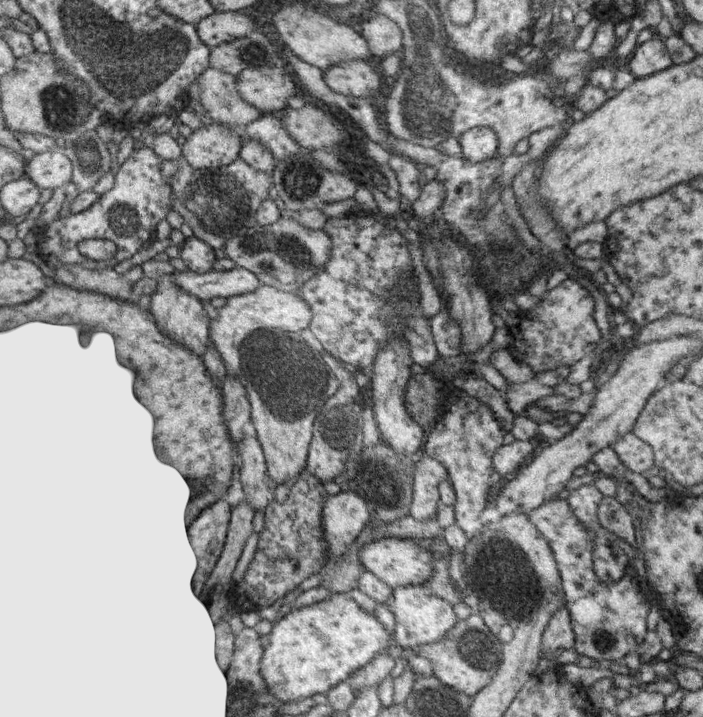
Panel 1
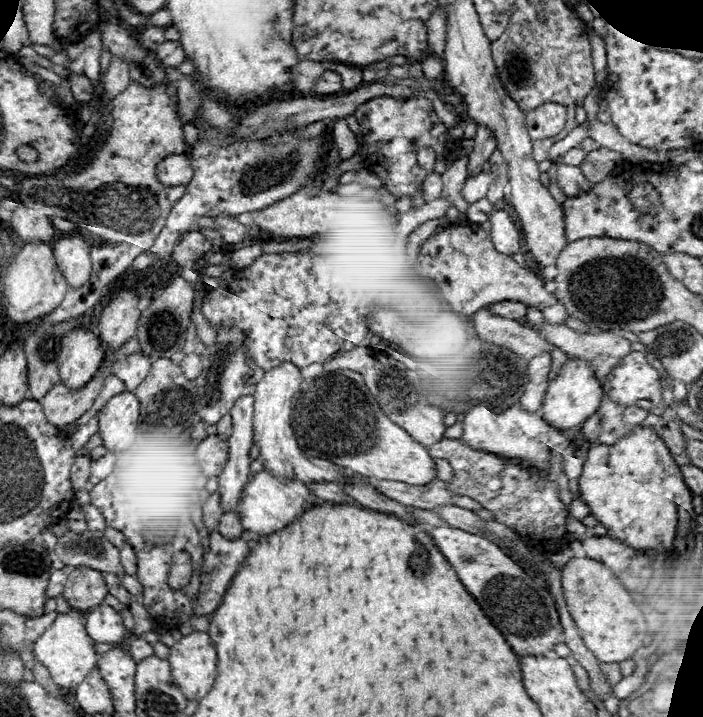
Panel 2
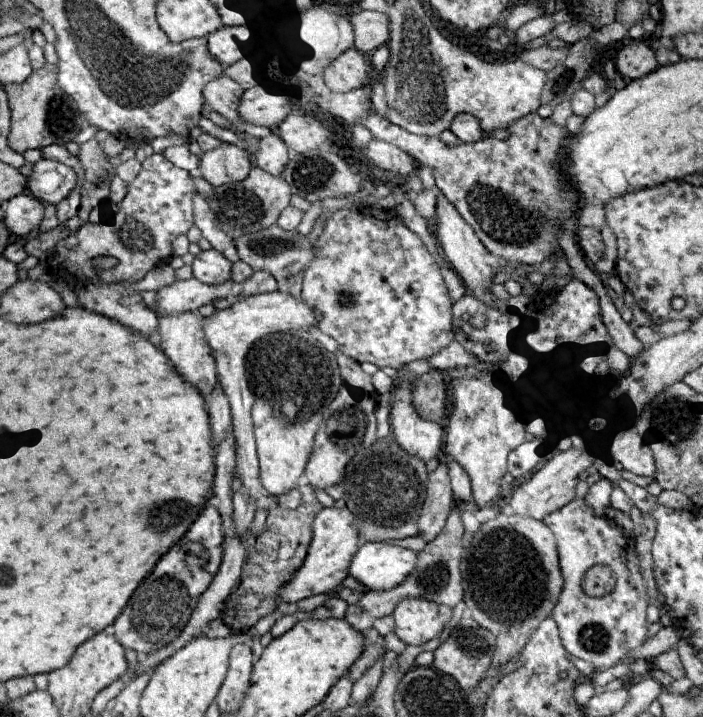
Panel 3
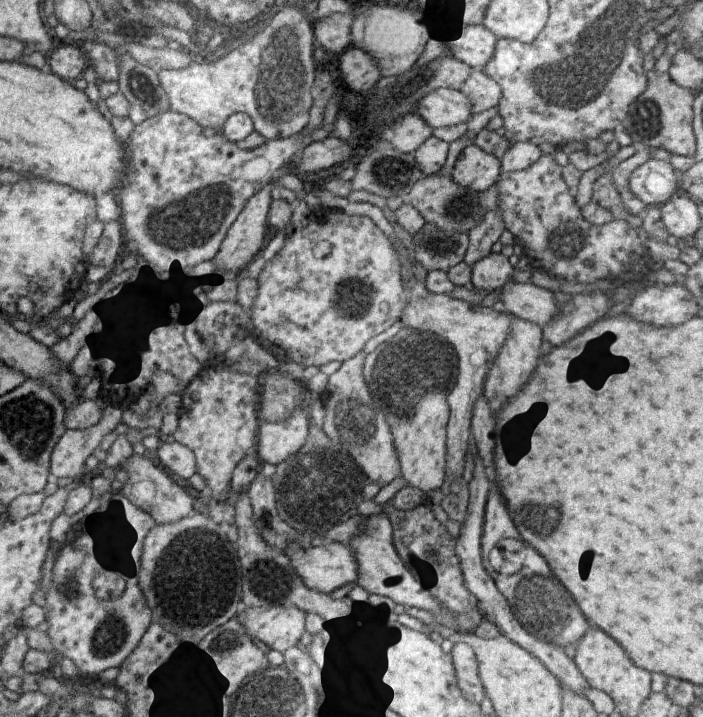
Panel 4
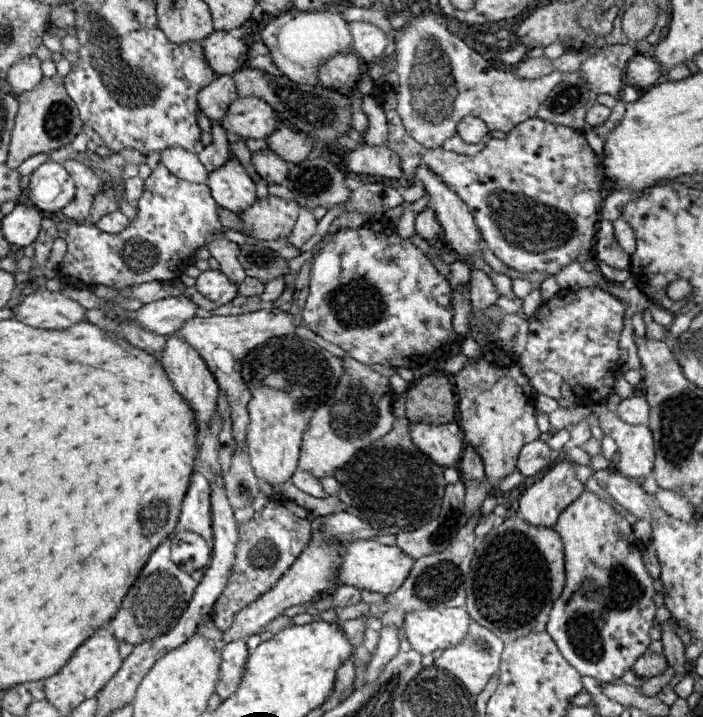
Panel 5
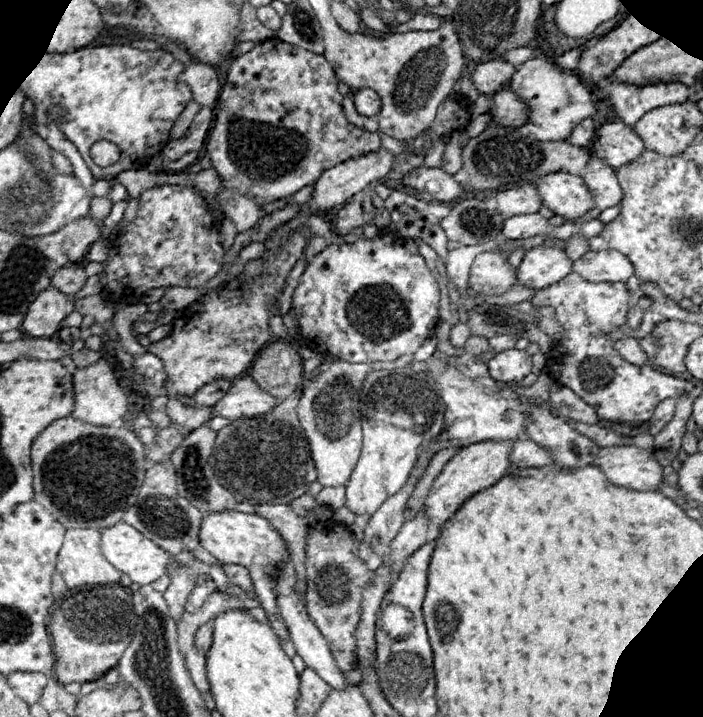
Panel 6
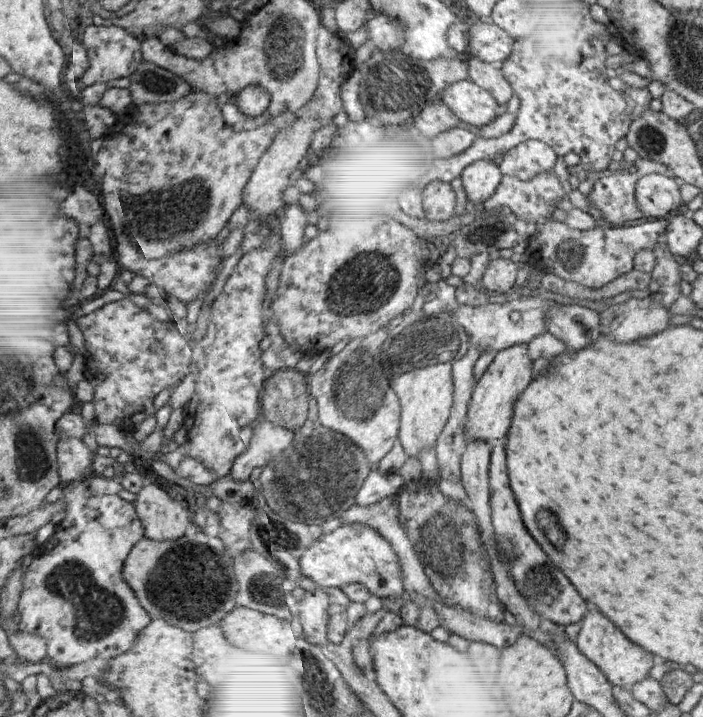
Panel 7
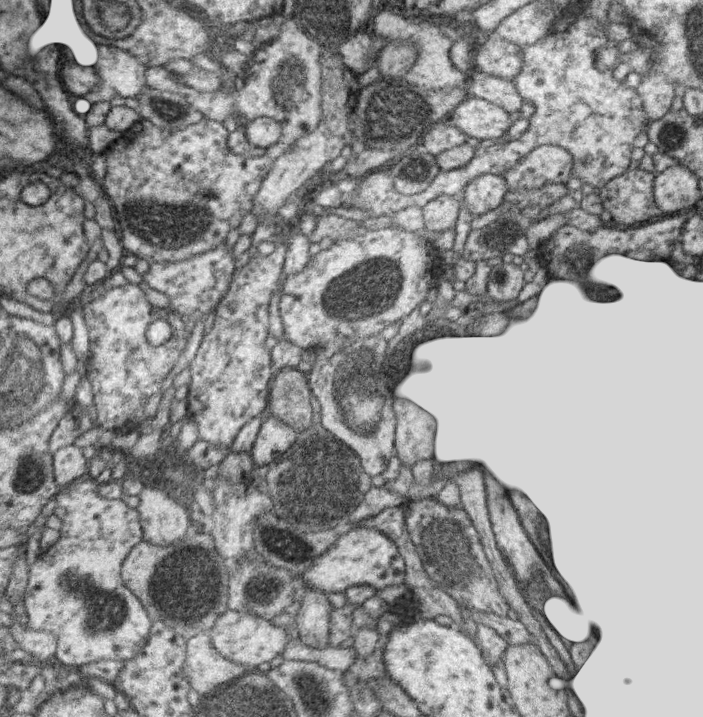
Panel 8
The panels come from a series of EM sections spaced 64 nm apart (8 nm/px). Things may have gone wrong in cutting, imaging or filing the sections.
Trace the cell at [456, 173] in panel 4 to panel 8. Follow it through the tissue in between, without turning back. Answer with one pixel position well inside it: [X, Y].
[486, 194]

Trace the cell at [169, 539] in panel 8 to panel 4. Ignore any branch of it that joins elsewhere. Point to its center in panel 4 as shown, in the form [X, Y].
[148, 486]

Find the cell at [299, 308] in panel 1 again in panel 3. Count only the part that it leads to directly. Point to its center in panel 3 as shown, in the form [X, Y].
[229, 334]

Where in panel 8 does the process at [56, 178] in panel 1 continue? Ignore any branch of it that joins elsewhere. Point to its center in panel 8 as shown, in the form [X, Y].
[677, 190]

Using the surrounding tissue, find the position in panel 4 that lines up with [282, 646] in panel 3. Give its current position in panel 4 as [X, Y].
[420, 646]

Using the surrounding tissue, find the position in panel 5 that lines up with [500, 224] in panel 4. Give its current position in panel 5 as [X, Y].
[207, 238]

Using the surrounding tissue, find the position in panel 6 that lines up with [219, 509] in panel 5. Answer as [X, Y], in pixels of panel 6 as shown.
[389, 570]

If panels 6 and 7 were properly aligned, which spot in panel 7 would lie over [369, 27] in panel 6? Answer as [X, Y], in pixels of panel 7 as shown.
[213, 33]

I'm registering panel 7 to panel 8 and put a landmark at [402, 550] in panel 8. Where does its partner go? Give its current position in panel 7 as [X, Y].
[398, 548]

